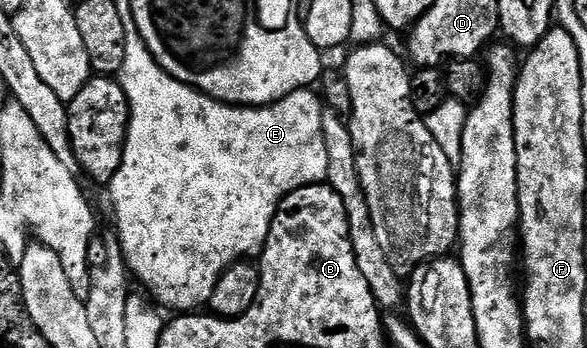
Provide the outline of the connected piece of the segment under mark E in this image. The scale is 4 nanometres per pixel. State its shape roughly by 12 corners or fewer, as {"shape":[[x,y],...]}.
{"shape":[[128,53],[119,244],[210,304],[326,180],[314,90],[235,107]]}

